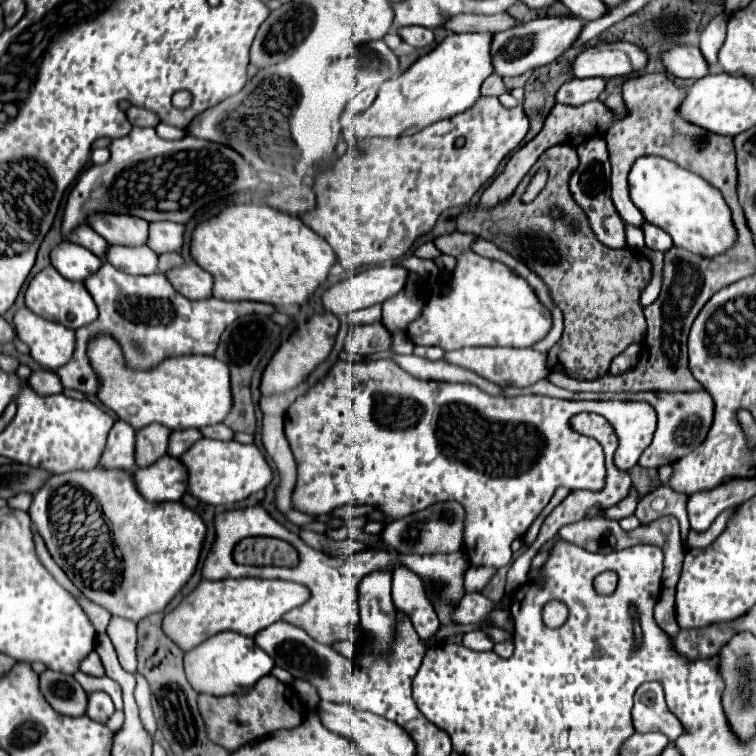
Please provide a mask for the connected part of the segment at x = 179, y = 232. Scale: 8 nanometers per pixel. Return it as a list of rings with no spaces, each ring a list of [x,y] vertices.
[[[153,222],[149,224],[147,246],[157,252],[177,252],[183,246],[183,226],[169,222]]]

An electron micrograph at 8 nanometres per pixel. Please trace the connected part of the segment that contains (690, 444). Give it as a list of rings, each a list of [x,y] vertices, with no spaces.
[[[705,390],[695,392],[633,392],[633,400],[649,402],[659,416],[659,428],[655,430],[653,442],[645,448],[639,458],[643,468],[659,468],[663,464],[673,464],[693,452],[701,440],[705,440],[707,430],[713,420],[713,398]]]

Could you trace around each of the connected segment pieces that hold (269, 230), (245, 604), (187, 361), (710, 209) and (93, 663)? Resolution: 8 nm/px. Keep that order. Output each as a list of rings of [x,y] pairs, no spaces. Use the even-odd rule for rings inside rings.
[[[233,204],[217,216],[201,222],[191,232],[191,258],[213,276],[213,296],[221,300],[255,300],[273,304],[275,308],[287,304],[303,304],[315,288],[327,278],[335,264],[335,254],[321,236],[307,228],[297,216],[289,216],[265,204]]]
[[[229,578],[219,582],[201,580],[169,614],[165,614],[163,632],[173,642],[177,642],[177,646],[183,648],[183,652],[189,652],[209,636],[223,630],[233,630],[253,638],[269,624],[281,620],[285,612],[307,602],[307,598],[309,590],[295,582],[261,580],[261,578],[237,578],[237,580]]]
[[[97,334],[89,340],[87,356],[99,380],[97,398],[113,410],[121,420],[133,428],[143,428],[147,424],[159,422],[169,430],[203,428],[209,424],[223,422],[231,408],[231,382],[229,368],[215,356],[181,356],[167,358],[151,370],[127,368],[121,346],[109,334]]]
[[[641,156],[629,172],[629,198],[639,208],[643,218],[673,238],[681,248],[689,248],[701,256],[717,256],[735,244],[737,232],[731,222],[729,206],[721,192],[701,176],[657,156]]]
[[[93,650],[83,662],[81,662],[81,672],[89,674],[89,676],[105,676],[105,670],[103,670],[103,664],[101,664],[101,658],[99,654]]]

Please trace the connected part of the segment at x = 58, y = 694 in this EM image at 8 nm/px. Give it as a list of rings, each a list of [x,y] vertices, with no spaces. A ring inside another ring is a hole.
[[[45,670],[41,674],[41,692],[59,714],[83,716],[87,710],[87,692],[69,674]]]

